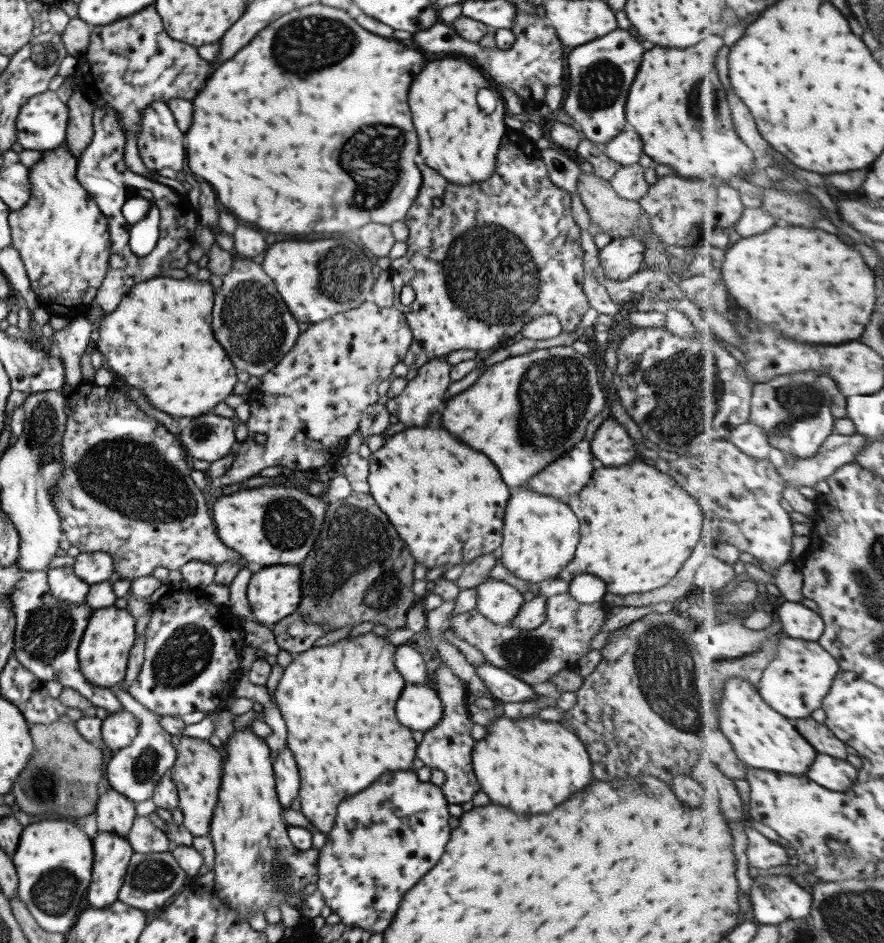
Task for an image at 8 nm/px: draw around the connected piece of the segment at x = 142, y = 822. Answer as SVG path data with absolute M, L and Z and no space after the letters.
M147 817L133 818L132 826L125 838L132 853L167 853L169 837L160 828L153 827Z

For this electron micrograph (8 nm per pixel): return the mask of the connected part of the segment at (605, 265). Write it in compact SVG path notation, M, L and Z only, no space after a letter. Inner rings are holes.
M637 235L611 239L598 252L604 275L612 281L622 281L641 268L644 244Z

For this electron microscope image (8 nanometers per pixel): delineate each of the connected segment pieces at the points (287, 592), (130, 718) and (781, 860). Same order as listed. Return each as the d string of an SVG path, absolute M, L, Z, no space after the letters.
M296 565L253 568L246 586L246 600L255 622L273 626L278 620L296 610L300 596L299 570L300 568Z
M125 709L108 713L101 721L101 742L113 753L127 746L138 731L138 720Z
M746 824L745 831L748 836L749 844L747 848L747 862L764 873L768 868L775 866L783 866L789 862L791 852L785 850L781 844L769 840L767 836L763 836L761 832L757 832L753 827Z

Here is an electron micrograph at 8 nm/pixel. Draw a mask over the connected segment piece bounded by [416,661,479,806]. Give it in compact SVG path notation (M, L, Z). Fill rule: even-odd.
M443 661L434 670L431 681L437 685L435 692L440 698L443 712L439 722L433 728L423 732L421 741L416 744L416 757L429 769L436 768L443 772L441 792L448 804L460 806L462 803L469 802L471 796L479 790L472 769L471 751L475 740L473 741L469 735L474 725L467 718L465 697L468 692L463 682L449 671Z

